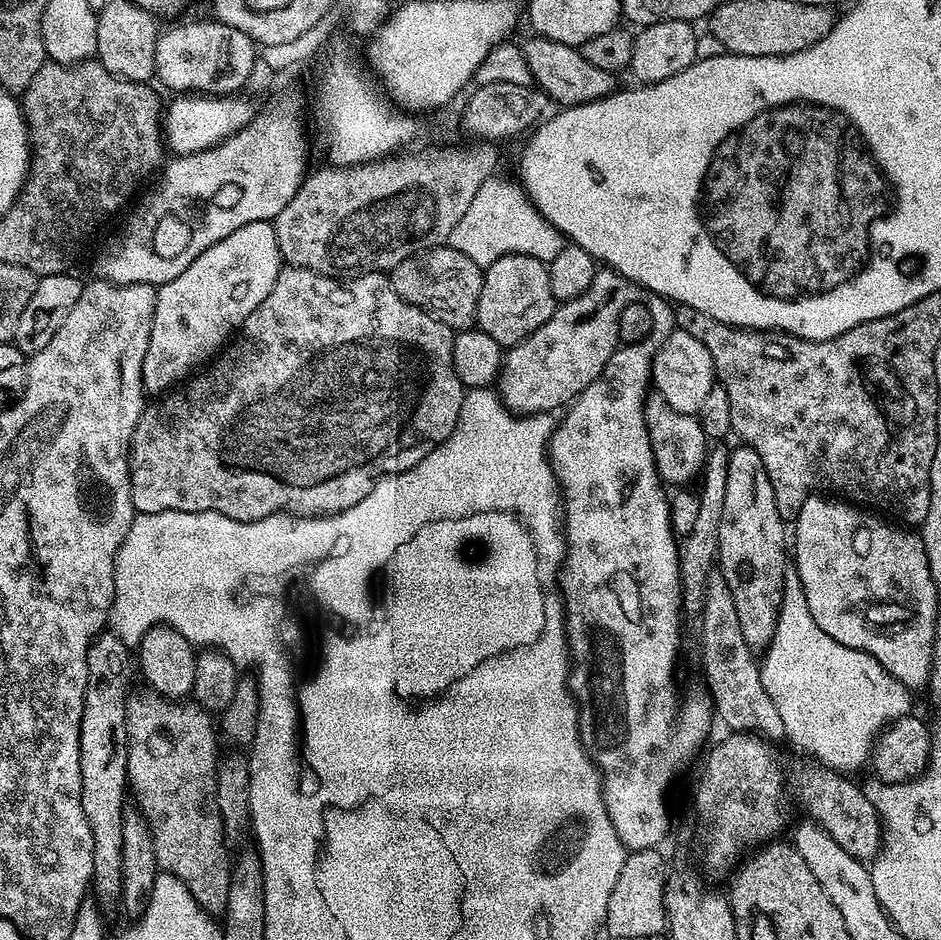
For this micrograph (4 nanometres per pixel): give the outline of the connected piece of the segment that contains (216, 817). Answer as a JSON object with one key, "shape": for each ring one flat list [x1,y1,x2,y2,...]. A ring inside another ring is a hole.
{"shape":[[143,690,144,692,133,691,128,698,126,706,126,730,128,731,128,788,136,795,135,807,144,818,145,825,154,842,154,858,156,859,156,867,161,873,178,878,186,886,186,890,190,890,190,894,198,902,198,906,209,914,227,913,228,911,228,895,230,894,230,878,232,877,233,861,228,860,229,841,224,838,224,823,222,822,222,814,218,810,218,802,216,801,216,766,218,763,218,755,216,756,216,736,218,740,218,728,214,723,213,717,205,712,199,704,195,702,177,702,168,699,167,696,158,694,151,690]]}

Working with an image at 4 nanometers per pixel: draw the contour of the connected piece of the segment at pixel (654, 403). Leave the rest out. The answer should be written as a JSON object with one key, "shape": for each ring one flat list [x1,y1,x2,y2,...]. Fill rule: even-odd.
{"shape":[[657,391,649,395,644,405,644,417,650,434,650,446,654,450,654,462,656,469,660,472,661,481,669,485,670,483,688,484,692,479,695,481,703,473,704,462,710,451,710,441,705,436,699,419,674,410,674,406,670,406,670,402,666,402,666,398,662,398,662,394]]}

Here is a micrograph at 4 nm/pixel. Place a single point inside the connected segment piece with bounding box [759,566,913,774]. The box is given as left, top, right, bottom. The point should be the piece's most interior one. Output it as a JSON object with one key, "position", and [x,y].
{"position":[834,700]}

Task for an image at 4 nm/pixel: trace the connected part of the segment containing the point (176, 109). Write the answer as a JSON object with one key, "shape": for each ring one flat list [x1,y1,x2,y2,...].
{"shape":[[180,94,172,105,167,105,162,116,162,131,169,149,176,156,189,156,195,152,204,152,220,144,227,136,234,135,245,128,257,116,255,108,244,94,230,96,209,96,207,94]]}

